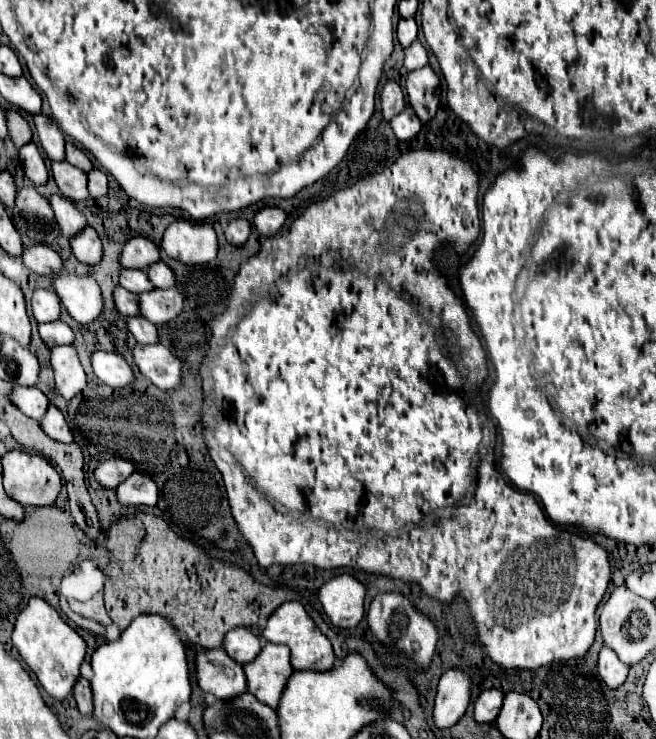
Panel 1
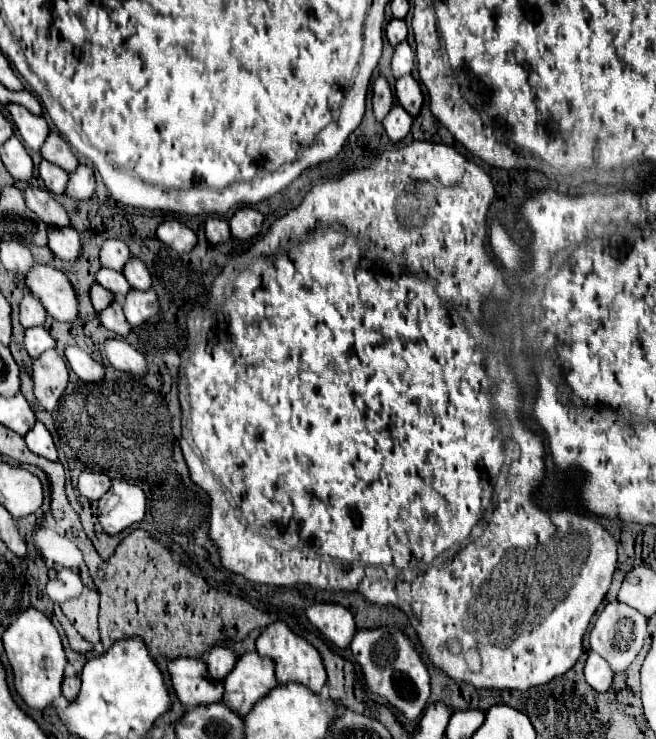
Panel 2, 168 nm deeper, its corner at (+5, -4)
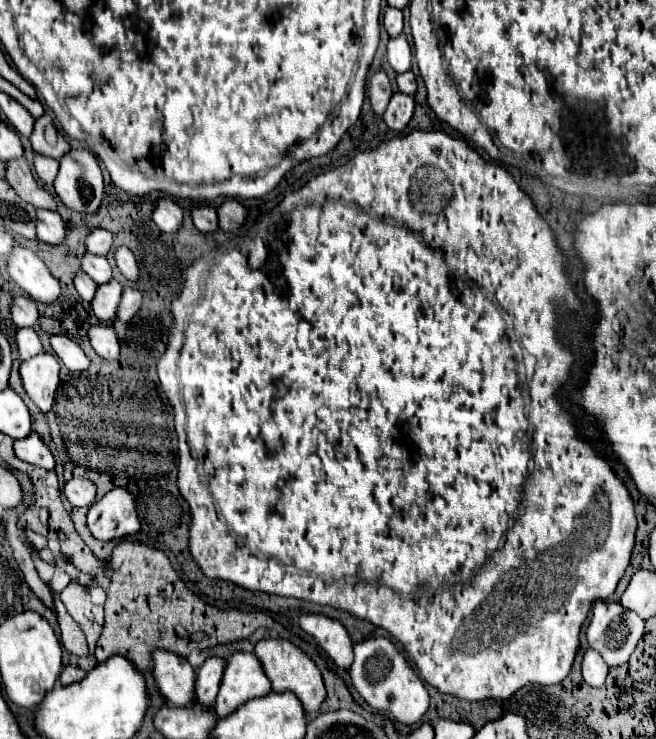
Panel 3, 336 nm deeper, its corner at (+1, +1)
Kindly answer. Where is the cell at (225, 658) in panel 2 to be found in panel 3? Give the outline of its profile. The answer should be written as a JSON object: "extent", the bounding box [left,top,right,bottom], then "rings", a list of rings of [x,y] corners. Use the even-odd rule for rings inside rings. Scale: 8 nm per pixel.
{"extent":[196,657,226,707],"rings":[[[208,657],[206,663],[198,669],[198,675],[196,675],[196,701],[198,703],[202,703],[206,707],[214,705],[224,667],[226,667],[226,659]]]}

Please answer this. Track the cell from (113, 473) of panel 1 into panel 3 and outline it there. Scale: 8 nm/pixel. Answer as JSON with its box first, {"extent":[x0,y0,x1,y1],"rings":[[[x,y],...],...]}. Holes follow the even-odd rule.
{"extent":[64,479,96,507],"rings":[[[72,479],[64,485],[64,493],[74,507],[88,507],[96,501],[96,483],[90,479]]]}

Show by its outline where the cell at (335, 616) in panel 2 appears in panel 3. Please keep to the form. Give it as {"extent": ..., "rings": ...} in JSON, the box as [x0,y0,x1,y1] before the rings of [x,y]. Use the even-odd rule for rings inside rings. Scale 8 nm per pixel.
{"extent":[300,613,352,669],"rings":[[[304,613],[300,617],[300,627],[310,633],[318,645],[336,661],[338,667],[348,669],[352,663],[352,639],[348,635],[348,629],[326,615],[316,613]]]}

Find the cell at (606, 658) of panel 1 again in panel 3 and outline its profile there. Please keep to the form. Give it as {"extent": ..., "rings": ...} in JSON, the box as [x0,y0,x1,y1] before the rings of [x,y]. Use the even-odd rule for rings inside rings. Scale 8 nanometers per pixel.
{"extent":[582,649,608,687],"rings":[[[588,649],[584,653],[584,661],[582,661],[582,675],[584,675],[584,681],[592,687],[602,687],[606,677],[608,677],[608,665],[606,661],[602,659],[602,655],[598,655],[598,651],[594,649]]]}

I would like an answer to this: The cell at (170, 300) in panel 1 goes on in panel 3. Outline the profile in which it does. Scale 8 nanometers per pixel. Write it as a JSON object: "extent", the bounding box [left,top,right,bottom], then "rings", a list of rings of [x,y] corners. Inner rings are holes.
{"extent":[116,287,142,323],"rings":[[[128,287],[122,293],[122,301],[118,305],[116,319],[122,321],[122,323],[128,323],[140,311],[140,307],[142,307],[142,291],[138,291],[134,287]]]}

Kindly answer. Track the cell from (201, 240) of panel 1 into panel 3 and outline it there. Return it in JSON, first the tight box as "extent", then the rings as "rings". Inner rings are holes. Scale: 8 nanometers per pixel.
{"extent":[152,199,182,233],"rings":[[[160,199],[152,215],[152,221],[158,225],[160,231],[176,233],[182,227],[182,209],[170,199]]]}

